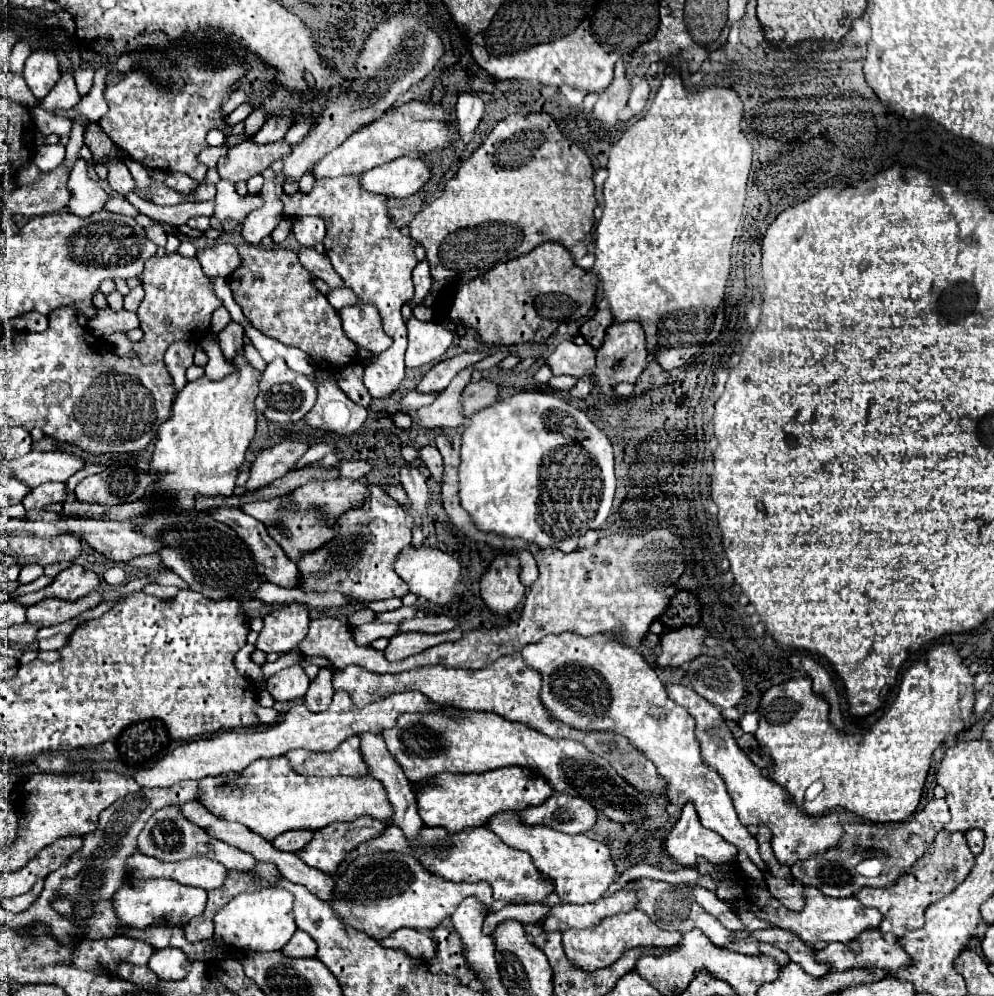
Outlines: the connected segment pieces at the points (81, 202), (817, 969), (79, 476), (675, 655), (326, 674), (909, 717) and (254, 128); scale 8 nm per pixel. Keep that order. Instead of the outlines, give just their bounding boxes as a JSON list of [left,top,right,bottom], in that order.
[[66,158,108,216],[752,928,826,976],[66,463,106,496],[656,626,706,668],[304,668,334,712],[754,644,974,824],[242,110,266,138]]

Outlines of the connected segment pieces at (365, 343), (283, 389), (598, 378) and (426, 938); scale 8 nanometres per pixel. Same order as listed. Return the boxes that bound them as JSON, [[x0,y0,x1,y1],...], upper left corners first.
[[338,304,392,354],[254,358,316,424],[592,322,648,398],[380,928,436,962]]

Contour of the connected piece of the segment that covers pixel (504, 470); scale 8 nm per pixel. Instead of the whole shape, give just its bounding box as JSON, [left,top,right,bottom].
[460,392,616,548]

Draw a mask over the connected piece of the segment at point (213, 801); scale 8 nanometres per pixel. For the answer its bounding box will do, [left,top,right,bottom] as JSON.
[196,756,390,842]

